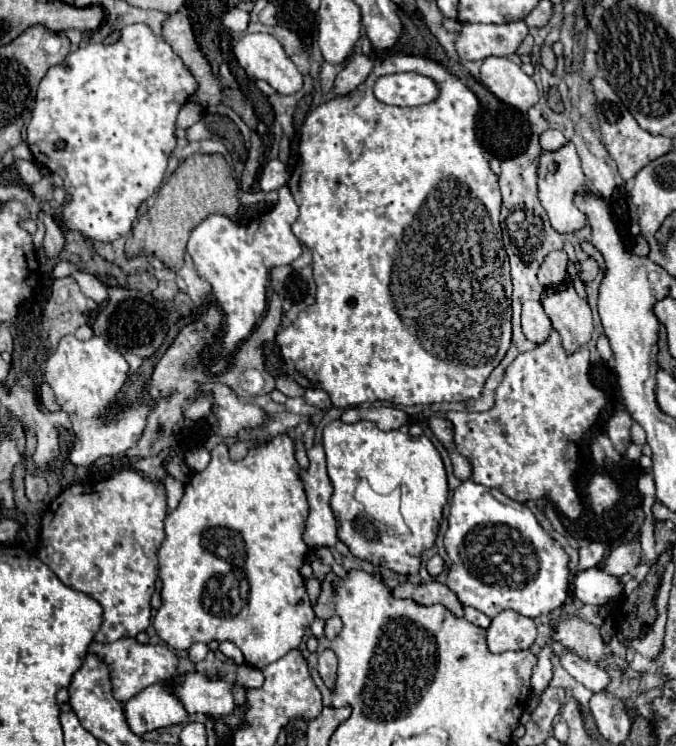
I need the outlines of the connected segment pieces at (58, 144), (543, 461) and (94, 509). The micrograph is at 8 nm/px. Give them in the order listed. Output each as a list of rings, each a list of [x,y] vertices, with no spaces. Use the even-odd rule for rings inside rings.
[[[134,23],[134,25],[122,27],[122,37],[114,45],[90,43],[90,45],[84,45],[84,47],[68,53],[64,63],[54,65],[46,73],[46,77],[42,79],[42,83],[38,87],[36,105],[34,105],[34,111],[32,111],[32,119],[28,123],[28,139],[26,141],[30,145],[30,151],[32,151],[34,159],[40,161],[42,165],[46,165],[52,173],[58,173],[64,181],[64,189],[68,191],[68,195],[72,195],[72,199],[64,207],[64,219],[66,219],[66,225],[70,229],[80,231],[88,239],[88,243],[114,241],[114,239],[130,233],[132,223],[136,219],[138,207],[146,201],[146,197],[150,197],[160,187],[160,183],[164,179],[164,171],[168,167],[168,157],[170,157],[172,149],[176,147],[176,117],[178,117],[178,111],[196,93],[196,89],[198,89],[198,81],[188,71],[188,67],[182,63],[182,59],[172,51],[172,47],[168,43],[158,39],[154,35],[154,31],[144,23]]]
[[[552,329],[550,337],[530,351],[524,351],[506,369],[506,375],[496,391],[496,405],[490,411],[466,412],[448,411],[446,419],[454,425],[454,441],[458,453],[472,463],[472,479],[480,485],[500,489],[510,499],[536,501],[540,507],[550,501],[568,519],[576,519],[582,513],[582,501],[574,485],[573,474],[578,466],[576,441],[594,425],[600,411],[606,405],[606,395],[590,383],[590,353],[582,345],[574,353],[566,353],[562,347],[562,337]]]
[[[124,467],[122,471],[114,473],[112,477],[104,479],[104,481],[98,481],[98,483],[78,483],[78,485],[70,485],[66,487],[58,497],[50,504],[48,510],[42,517],[42,545],[40,545],[40,551],[38,551],[38,557],[42,559],[42,563],[46,563],[56,575],[58,579],[72,587],[74,591],[80,591],[92,599],[96,599],[102,609],[104,609],[104,617],[102,617],[102,627],[100,631],[96,633],[94,641],[98,643],[114,643],[118,639],[124,639],[124,637],[136,637],[140,631],[146,631],[146,627],[150,625],[150,619],[152,619],[152,607],[150,607],[150,597],[154,593],[154,585],[156,585],[156,579],[158,579],[158,549],[164,541],[164,517],[166,517],[166,491],[164,491],[164,485],[162,483],[154,483],[154,481],[146,481],[142,475],[138,475],[138,471],[134,469],[128,469]]]

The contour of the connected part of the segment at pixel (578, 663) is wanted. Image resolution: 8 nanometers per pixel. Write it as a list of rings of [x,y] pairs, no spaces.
[[[564,653],[560,657],[560,663],[576,681],[580,681],[586,689],[590,689],[594,693],[606,691],[610,685],[610,675],[602,667],[588,663],[588,661],[584,661],[572,653]]]

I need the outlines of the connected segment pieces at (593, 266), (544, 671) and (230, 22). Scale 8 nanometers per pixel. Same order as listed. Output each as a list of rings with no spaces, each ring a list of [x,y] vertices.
[[[588,257],[588,259],[580,265],[580,279],[582,279],[582,283],[590,283],[590,281],[594,281],[596,275],[598,275],[598,263]]]
[[[552,637],[548,639],[548,643],[544,645],[540,657],[538,657],[538,665],[532,673],[532,695],[530,695],[530,707],[528,711],[532,711],[536,707],[536,697],[540,695],[540,691],[544,691],[552,679],[552,665],[550,665],[550,643],[552,643]]]
[[[234,7],[232,11],[228,11],[228,13],[224,15],[222,23],[226,23],[226,27],[232,29],[232,31],[246,31],[246,27],[248,27],[248,23],[250,23],[250,13],[244,11],[244,9]]]

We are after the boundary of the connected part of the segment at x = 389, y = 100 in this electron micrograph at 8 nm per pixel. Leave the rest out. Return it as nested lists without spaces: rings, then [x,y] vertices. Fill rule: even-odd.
[[[416,71],[382,75],[374,85],[374,95],[382,103],[396,107],[418,107],[432,103],[438,93],[438,83]]]

